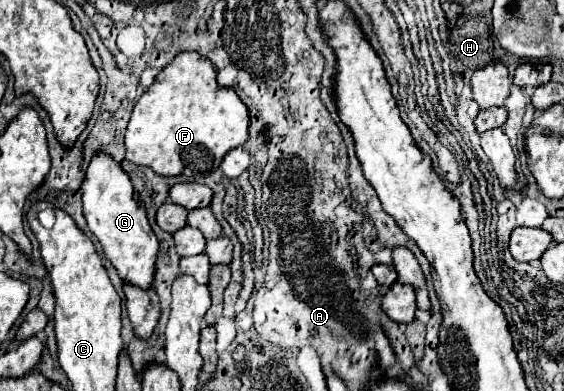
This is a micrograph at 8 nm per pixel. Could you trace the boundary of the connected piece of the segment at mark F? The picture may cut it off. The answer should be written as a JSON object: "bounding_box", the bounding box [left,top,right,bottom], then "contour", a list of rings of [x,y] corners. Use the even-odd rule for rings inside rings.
{"bounding_box":[127,53,249,181],"contour":[[[179,53],[135,103],[127,133],[127,161],[147,165],[159,175],[183,175],[197,181],[217,171],[223,155],[243,145],[249,135],[249,111],[237,93],[219,87],[217,71],[199,53]]]}

